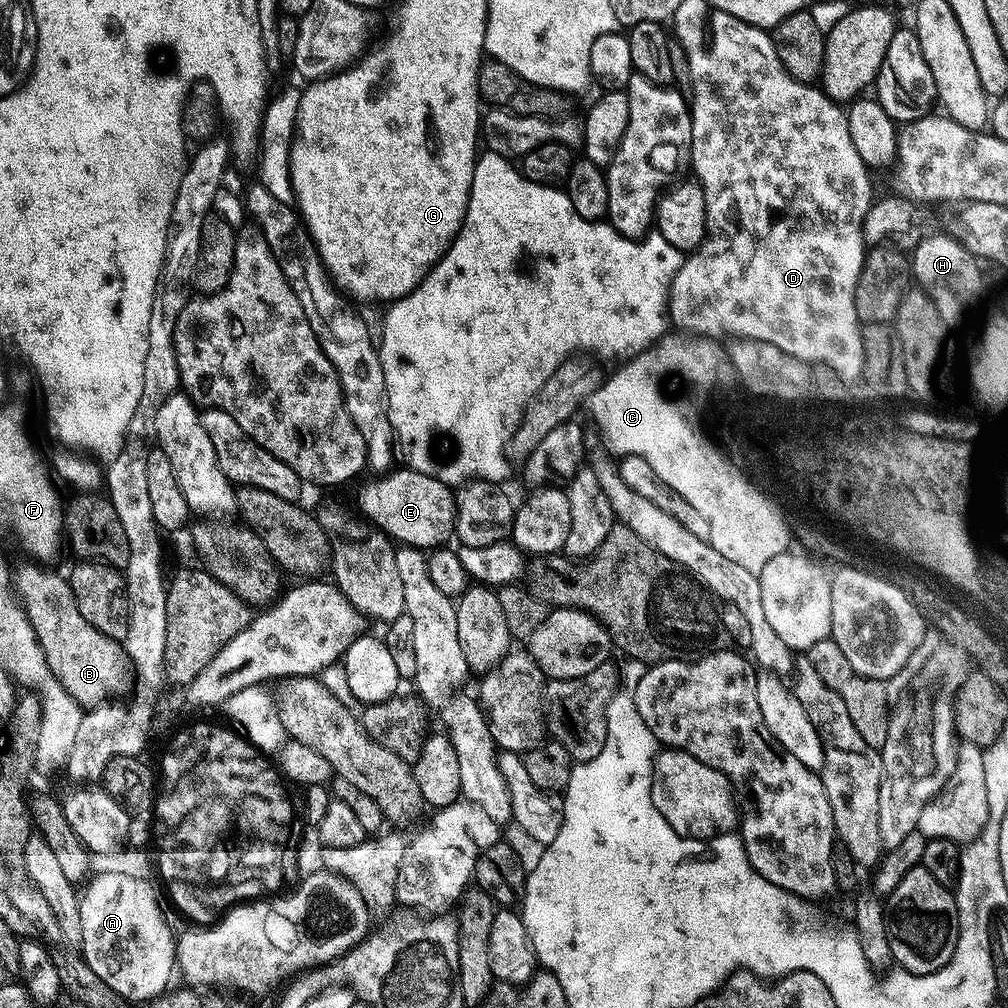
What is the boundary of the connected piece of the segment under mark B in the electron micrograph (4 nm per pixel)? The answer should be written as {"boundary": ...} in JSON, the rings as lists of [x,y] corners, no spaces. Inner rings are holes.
{"boundary":[[[28,562],[25,568],[14,572],[15,595],[46,654],[48,668],[81,706],[93,706],[109,698],[123,697],[123,692],[132,684],[134,665],[125,645],[90,626],[90,622],[78,614],[67,579],[63,575],[52,576],[48,568],[51,567]]]}

